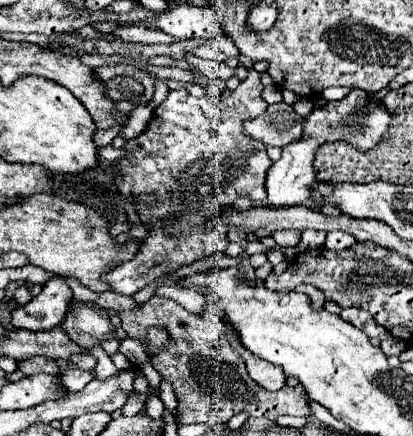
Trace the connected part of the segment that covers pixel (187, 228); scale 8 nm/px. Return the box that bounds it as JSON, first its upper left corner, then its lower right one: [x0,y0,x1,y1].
[101,75,273,295]

